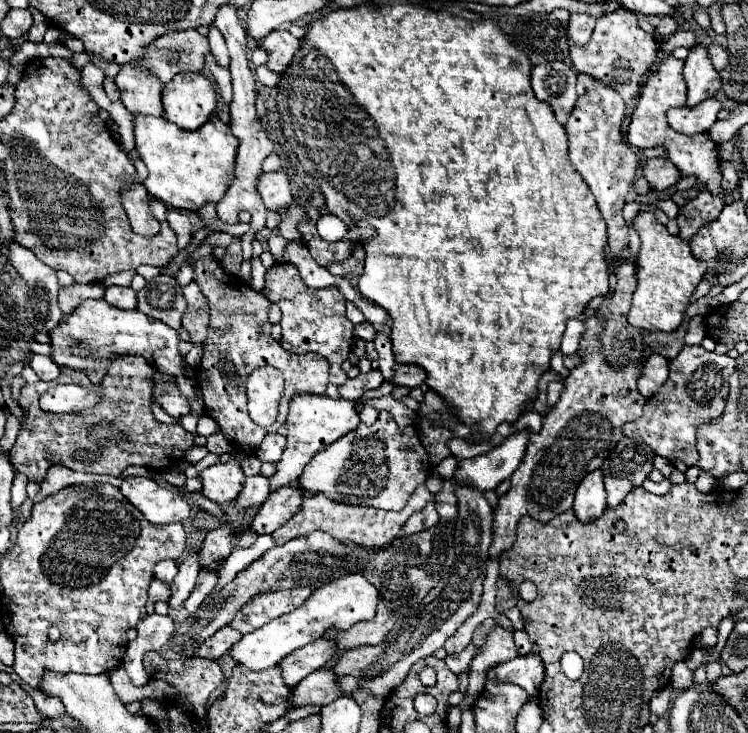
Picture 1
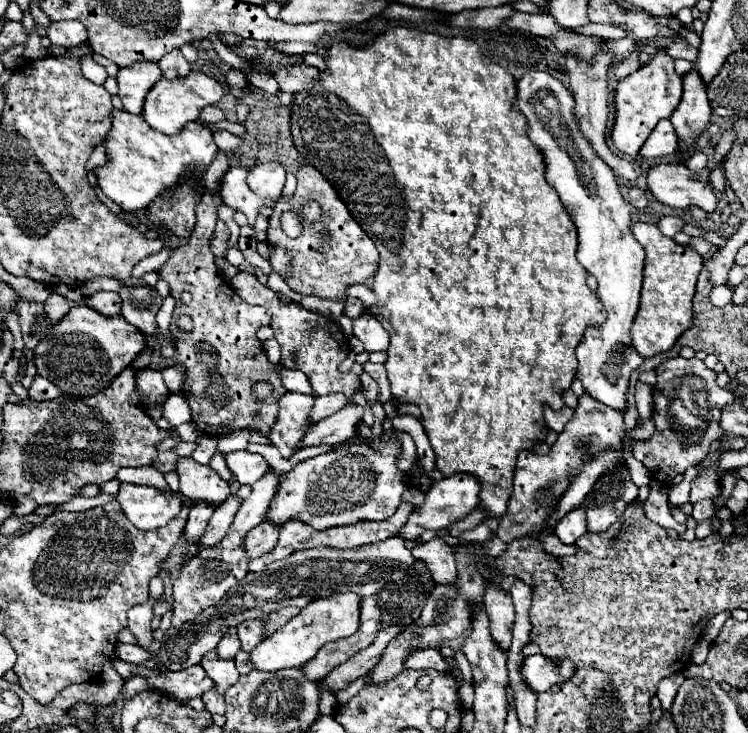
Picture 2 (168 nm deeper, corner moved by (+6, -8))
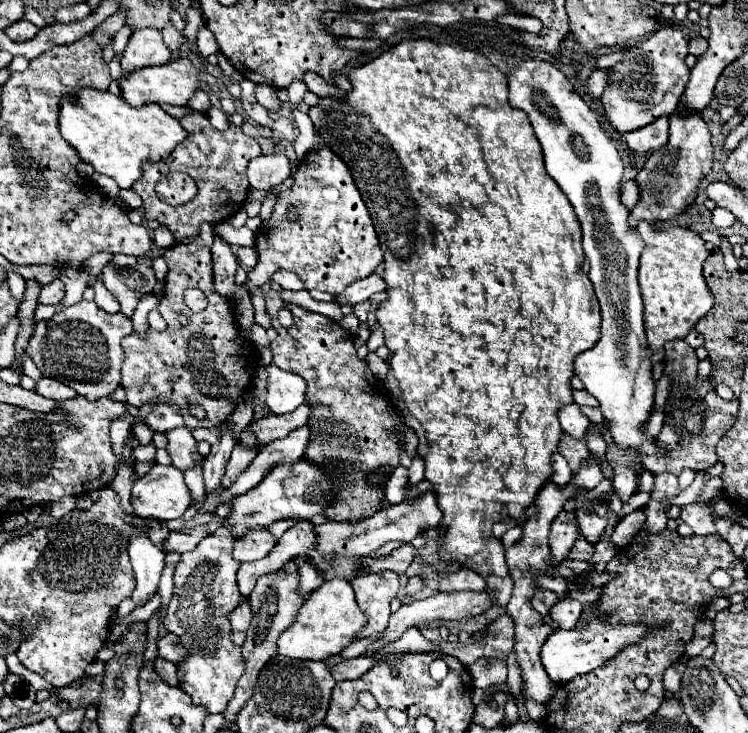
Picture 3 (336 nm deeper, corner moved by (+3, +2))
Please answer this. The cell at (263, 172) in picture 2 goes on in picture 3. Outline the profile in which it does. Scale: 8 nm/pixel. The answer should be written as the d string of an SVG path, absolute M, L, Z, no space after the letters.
M263 154L249 162L247 178L251 188L269 190L289 176L289 158L285 154Z

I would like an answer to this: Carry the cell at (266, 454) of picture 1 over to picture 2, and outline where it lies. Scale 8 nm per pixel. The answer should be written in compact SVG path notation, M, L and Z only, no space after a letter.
M246 450L228 452L226 464L228 464L230 472L234 474L234 480L240 484L248 484L248 486L252 486L256 480L260 480L268 468L268 462L260 454L252 454Z

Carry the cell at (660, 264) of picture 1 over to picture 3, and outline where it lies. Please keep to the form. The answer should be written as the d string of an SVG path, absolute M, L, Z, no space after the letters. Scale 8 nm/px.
M639 220L637 230L645 240L645 250L639 264L639 284L645 304L645 334L647 344L653 350L651 362L657 364L665 356L663 344L685 338L697 320L703 318L713 306L713 296L701 272L709 252L699 234L689 228L671 226L667 230L657 230L651 222Z

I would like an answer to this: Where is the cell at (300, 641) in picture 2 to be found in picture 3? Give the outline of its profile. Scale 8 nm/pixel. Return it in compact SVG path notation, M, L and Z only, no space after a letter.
M343 578L329 580L305 598L295 622L277 640L277 654L299 660L327 660L331 654L339 654L343 648L347 648L363 624L365 614L355 602L351 584Z

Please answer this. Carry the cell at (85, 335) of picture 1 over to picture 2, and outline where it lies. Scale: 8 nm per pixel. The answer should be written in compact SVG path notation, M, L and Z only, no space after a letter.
M96 292L88 298L88 306L74 306L50 332L48 338L44 338L34 348L34 364L38 376L48 378L52 384L56 384L64 394L72 396L92 396L100 390L108 388L110 382L130 366L130 362L136 358L138 352L144 350L146 338L140 330L136 330L132 324L128 324L120 314L120 296L116 292Z

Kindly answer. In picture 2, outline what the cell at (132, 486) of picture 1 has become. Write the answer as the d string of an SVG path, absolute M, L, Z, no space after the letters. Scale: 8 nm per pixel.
M122 484L118 502L128 520L140 530L156 530L166 526L182 508L182 500L176 494L136 484Z

